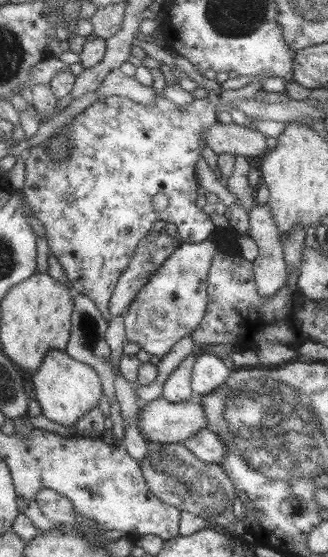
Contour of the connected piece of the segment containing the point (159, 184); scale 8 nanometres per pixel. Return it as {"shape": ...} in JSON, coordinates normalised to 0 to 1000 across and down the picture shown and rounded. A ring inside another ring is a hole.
{"shape":[[[332,171],[268,190],[195,228],[171,232],[174,239],[195,237],[210,260],[192,287],[168,291],[149,284],[146,251],[79,273],[64,345],[91,381],[134,406],[146,454],[168,463],[186,490],[207,501],[220,526],[259,531],[326,580],[341,571],[329,557],[332,539],[357,513],[357,501],[393,476],[418,447],[415,436],[445,422],[457,400],[530,400],[546,431],[561,436],[610,436],[640,425],[646,411],[659,411],[591,364],[591,293],[610,282],[604,242],[628,228],[652,224],[652,197],[628,176],[591,178],[567,192],[537,192],[497,172],[479,172],[460,189],[442,189],[372,172]],[[476,346],[509,350],[512,368],[497,379],[476,381],[457,370]]]}

